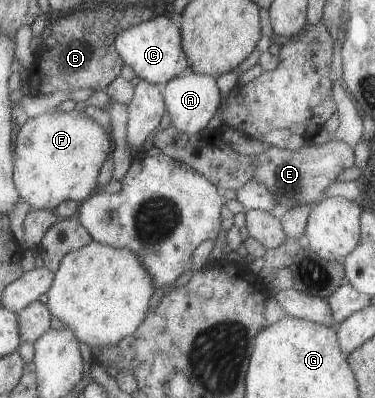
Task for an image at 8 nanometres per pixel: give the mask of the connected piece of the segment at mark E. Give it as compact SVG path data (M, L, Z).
M332 139L321 146L307 141L298 151L269 146L266 151L254 156L258 166L252 180L264 184L264 188L274 194L274 198L280 205L278 210L288 212L290 208L300 206L300 204L315 205L321 199L327 198L326 189L344 170L346 172L355 166L354 152L355 150L346 142L338 139Z

